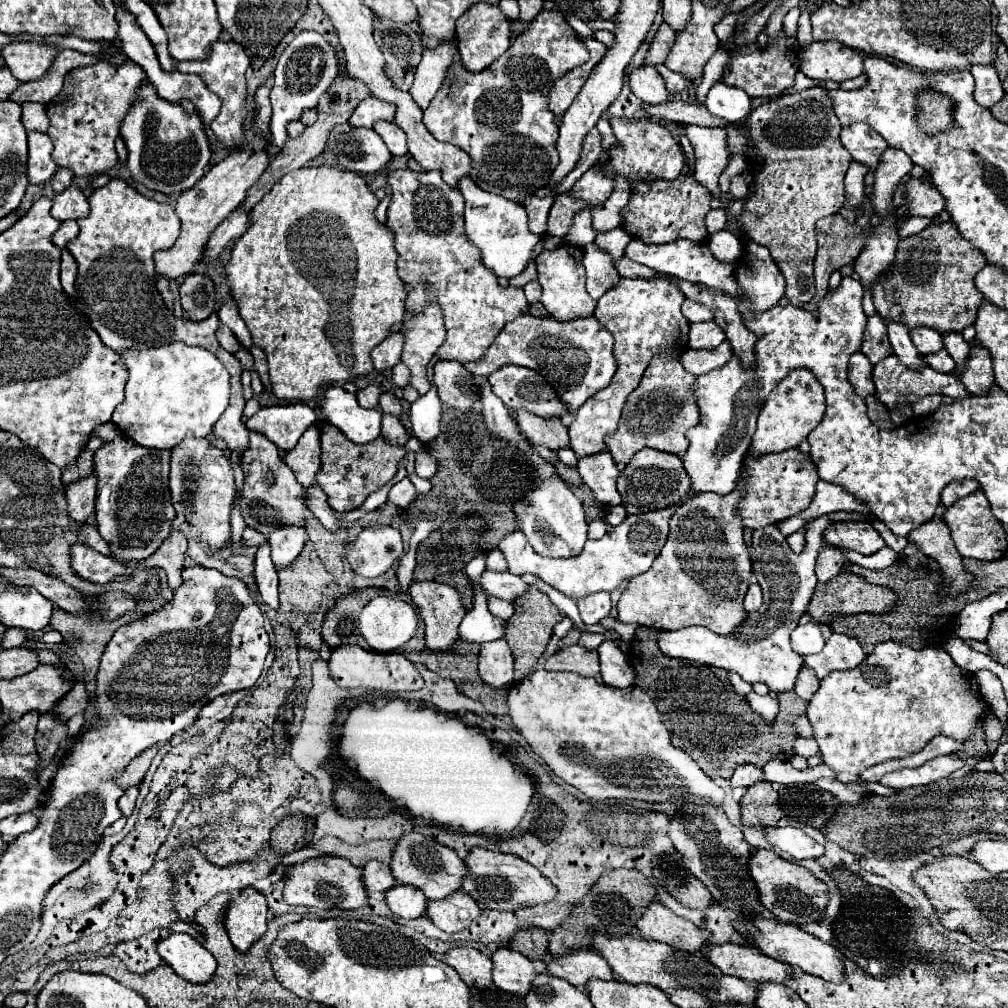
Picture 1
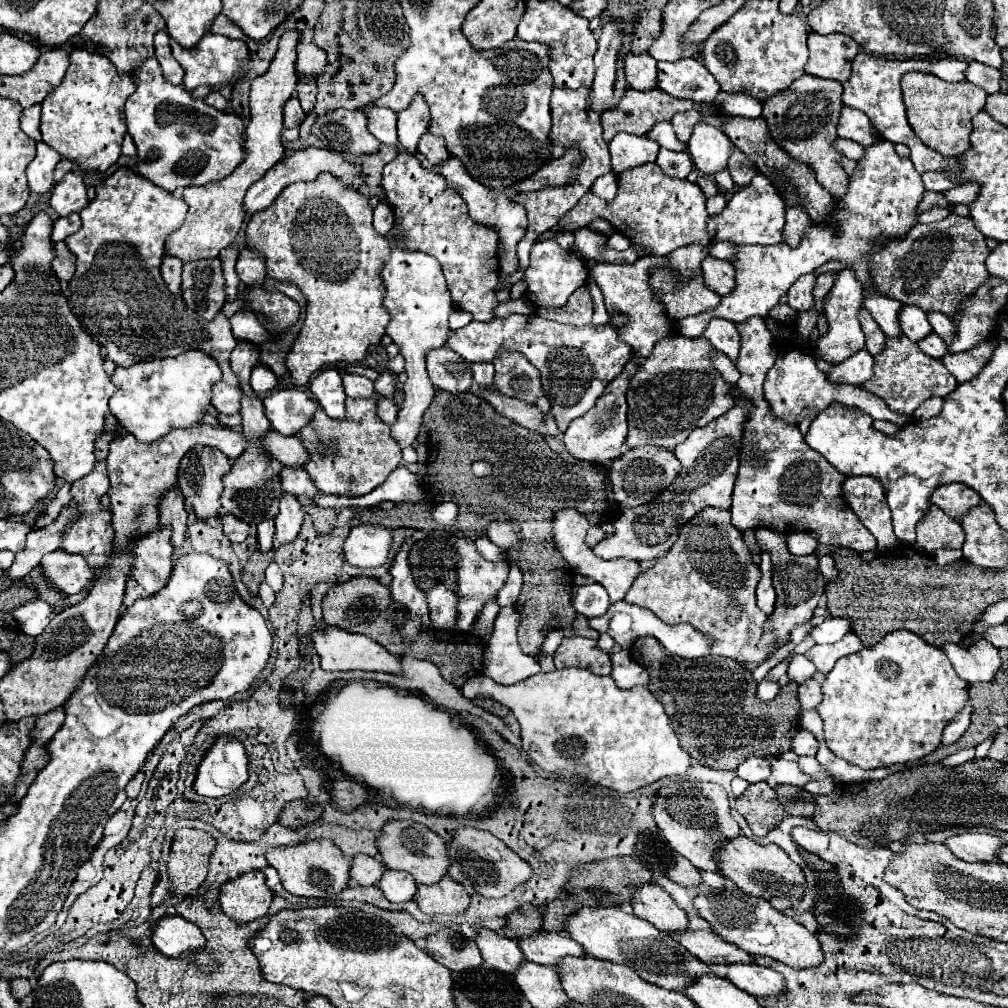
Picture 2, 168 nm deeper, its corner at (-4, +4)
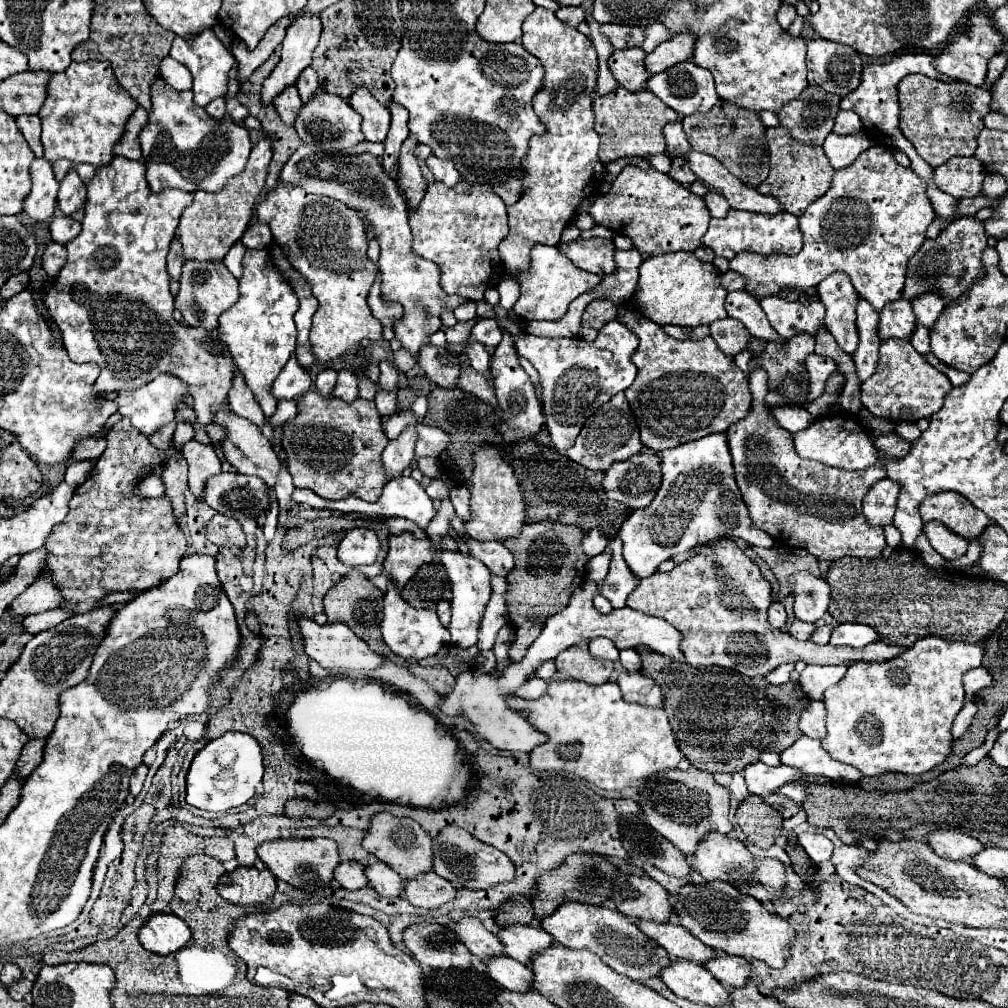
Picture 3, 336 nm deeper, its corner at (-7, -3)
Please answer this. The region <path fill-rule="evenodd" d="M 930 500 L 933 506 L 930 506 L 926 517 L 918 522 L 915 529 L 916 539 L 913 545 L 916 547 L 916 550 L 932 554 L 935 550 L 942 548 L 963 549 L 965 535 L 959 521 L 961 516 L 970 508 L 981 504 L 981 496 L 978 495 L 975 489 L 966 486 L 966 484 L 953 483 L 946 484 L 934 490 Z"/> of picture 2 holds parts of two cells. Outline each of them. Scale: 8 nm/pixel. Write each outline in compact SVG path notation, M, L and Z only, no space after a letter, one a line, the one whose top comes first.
M962 483L946 484L937 488L930 500L956 521L960 521L965 512L982 502L975 489Z
M930 506L923 520L915 529L914 547L919 552L933 553L942 548L963 549L965 535L959 521L947 516L938 506Z

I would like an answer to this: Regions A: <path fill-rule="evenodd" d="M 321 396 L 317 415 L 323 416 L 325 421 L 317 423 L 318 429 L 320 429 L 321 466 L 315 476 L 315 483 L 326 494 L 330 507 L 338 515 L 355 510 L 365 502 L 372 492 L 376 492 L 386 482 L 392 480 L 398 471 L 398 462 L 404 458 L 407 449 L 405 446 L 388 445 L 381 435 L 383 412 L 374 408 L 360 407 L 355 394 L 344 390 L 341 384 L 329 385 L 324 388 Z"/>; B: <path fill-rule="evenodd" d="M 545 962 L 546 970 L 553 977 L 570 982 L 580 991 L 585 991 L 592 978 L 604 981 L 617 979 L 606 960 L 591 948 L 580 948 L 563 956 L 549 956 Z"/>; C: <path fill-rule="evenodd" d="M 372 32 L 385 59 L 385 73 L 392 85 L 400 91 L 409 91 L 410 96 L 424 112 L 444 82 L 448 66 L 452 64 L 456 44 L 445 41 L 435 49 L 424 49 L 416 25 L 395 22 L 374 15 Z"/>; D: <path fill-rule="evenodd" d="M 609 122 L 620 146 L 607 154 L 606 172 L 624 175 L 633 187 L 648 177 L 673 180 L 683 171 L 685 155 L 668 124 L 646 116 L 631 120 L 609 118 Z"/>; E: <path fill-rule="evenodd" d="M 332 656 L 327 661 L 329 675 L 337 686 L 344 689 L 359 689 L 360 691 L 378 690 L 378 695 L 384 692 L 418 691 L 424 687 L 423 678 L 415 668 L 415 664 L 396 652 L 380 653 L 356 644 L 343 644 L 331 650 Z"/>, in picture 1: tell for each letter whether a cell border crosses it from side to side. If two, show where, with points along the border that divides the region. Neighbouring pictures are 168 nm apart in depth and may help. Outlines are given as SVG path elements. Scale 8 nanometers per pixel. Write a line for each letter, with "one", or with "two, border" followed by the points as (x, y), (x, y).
A: two, border (325, 421), (329, 421), (356, 443), (362, 444), (374, 440), (380, 435)
B: one
C: two, border (425, 49), (414, 70), (409, 91)
D: one
E: one

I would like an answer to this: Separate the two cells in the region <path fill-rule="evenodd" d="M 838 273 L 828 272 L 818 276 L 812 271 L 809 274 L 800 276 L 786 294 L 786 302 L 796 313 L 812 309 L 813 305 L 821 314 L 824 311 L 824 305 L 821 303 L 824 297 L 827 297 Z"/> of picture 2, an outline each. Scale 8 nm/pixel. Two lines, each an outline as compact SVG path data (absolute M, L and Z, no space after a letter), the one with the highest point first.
M812 271L809 274L800 276L786 294L786 302L788 306L791 306L796 313L812 309L815 304L812 291L814 290L814 284L816 284L816 278L818 274Z
M828 272L818 276L816 278L816 284L814 284L814 290L812 294L814 296L816 310L821 314L824 311L824 305L821 303L824 297L827 297L832 286L834 286L834 282L836 281L838 273L837 272Z

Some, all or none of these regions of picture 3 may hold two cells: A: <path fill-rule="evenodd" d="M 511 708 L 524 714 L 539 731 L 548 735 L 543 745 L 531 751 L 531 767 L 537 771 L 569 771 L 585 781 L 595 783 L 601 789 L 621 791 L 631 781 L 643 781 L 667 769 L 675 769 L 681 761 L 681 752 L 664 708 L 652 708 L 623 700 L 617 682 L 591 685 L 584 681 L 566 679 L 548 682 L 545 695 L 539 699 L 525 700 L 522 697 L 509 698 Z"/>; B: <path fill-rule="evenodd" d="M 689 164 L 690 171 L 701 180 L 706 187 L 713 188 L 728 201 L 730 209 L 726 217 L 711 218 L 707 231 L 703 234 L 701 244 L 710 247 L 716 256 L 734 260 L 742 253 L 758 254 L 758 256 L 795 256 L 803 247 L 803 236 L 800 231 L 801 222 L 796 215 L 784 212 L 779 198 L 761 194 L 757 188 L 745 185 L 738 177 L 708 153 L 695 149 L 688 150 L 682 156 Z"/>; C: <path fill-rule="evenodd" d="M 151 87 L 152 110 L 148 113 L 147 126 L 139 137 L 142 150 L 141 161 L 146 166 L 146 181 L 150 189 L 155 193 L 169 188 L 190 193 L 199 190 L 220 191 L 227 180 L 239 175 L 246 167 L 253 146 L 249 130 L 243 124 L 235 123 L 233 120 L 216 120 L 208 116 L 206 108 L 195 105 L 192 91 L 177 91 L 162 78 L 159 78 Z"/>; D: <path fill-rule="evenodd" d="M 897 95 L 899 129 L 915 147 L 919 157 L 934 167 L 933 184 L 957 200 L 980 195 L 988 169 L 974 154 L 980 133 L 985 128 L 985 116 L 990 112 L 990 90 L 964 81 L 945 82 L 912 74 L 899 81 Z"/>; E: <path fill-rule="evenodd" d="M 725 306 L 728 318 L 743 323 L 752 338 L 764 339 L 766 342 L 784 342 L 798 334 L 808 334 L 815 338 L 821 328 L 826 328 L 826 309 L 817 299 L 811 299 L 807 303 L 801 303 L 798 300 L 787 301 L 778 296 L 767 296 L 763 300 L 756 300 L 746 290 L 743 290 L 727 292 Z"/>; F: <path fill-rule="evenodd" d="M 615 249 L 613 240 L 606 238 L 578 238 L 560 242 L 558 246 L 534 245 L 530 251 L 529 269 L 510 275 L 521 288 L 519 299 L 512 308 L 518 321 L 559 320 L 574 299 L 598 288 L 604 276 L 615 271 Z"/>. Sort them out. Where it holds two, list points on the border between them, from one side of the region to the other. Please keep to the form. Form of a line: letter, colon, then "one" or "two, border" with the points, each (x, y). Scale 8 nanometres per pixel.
A: one
B: two, border (730, 208), (761, 212), (768, 215), (783, 212)
C: one
D: two, border (973, 156), (951, 156), (934, 168)
E: two, border (760, 300), (760, 308), (769, 325), (784, 339)
F: two, border (558, 246), (558, 250), (579, 268), (591, 273), (604, 275)

